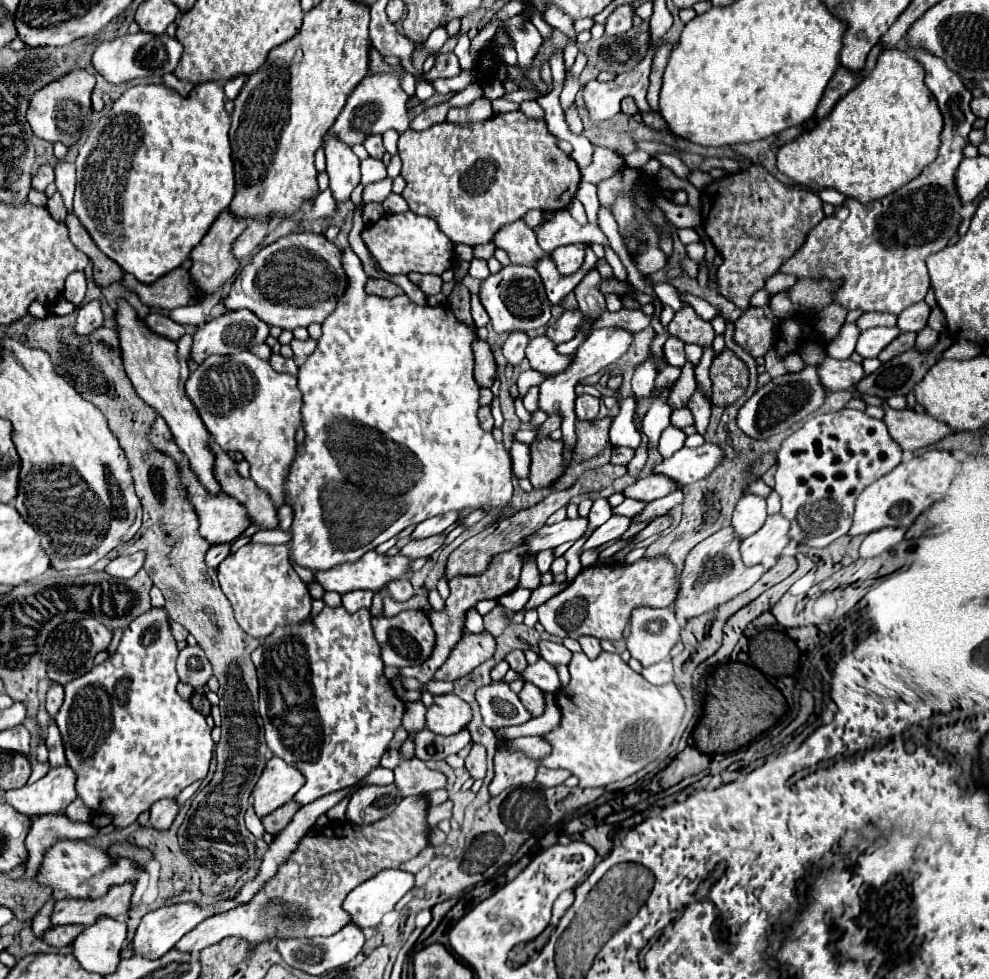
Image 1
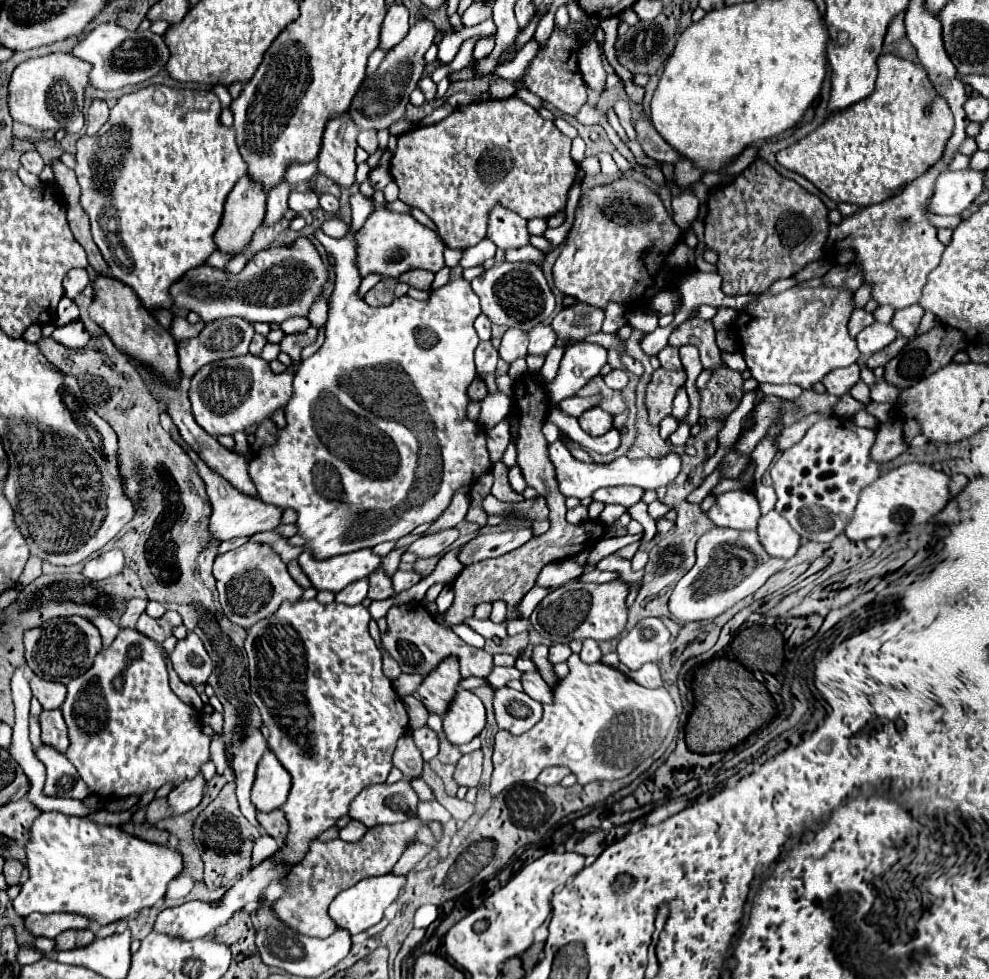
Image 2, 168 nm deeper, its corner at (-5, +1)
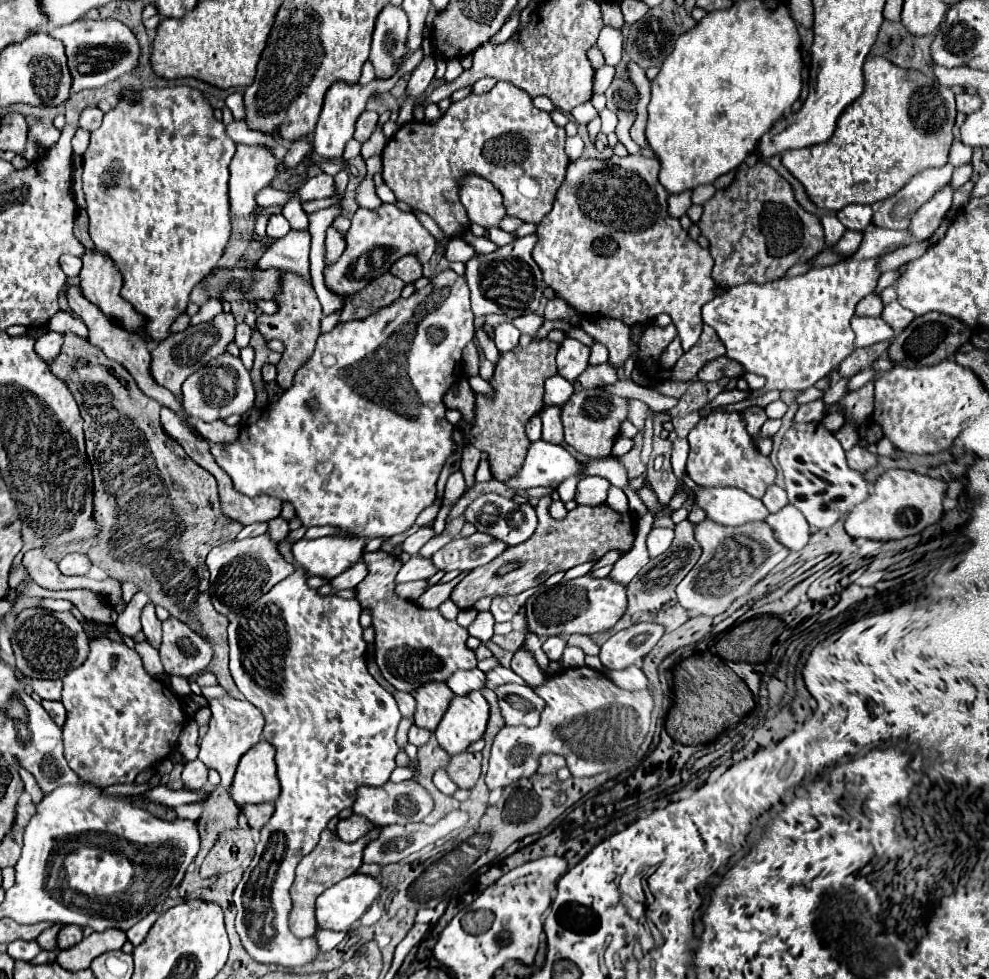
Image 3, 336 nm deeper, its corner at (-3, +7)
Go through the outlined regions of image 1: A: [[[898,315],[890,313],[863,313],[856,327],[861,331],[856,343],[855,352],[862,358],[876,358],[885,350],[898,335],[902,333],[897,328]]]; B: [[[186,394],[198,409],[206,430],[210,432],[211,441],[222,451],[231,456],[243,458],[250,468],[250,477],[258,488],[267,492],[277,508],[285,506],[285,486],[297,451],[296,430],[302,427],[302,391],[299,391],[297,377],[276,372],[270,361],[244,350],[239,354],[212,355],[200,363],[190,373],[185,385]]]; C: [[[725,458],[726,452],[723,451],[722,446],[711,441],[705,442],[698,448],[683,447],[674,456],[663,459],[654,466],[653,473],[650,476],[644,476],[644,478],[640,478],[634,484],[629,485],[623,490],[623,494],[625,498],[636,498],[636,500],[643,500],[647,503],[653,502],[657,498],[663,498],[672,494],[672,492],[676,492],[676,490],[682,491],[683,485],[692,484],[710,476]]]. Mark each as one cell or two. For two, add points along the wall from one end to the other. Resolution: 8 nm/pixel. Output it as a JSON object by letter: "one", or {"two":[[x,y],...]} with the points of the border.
{"A":{"two":[[896,327],[872,326],[861,331]]},"B":"one","C":{"two":[[653,473],[665,475],[682,485]]}}

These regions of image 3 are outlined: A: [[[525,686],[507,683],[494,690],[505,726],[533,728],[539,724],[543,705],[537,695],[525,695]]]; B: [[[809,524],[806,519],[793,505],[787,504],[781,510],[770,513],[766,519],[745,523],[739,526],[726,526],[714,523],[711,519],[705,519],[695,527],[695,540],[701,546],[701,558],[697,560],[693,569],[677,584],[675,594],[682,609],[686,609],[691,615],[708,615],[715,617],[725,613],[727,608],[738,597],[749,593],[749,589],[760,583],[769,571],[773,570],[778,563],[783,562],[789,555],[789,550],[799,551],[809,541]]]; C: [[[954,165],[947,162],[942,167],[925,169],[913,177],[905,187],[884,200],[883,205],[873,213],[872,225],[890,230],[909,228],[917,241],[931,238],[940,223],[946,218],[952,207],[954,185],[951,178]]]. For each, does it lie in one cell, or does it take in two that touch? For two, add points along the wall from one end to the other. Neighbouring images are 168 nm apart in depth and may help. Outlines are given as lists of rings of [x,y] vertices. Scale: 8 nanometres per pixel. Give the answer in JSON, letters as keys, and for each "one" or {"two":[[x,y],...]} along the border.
{"A":"one","B":{"two":[[764,519],[764,522],[772,530],[772,535],[788,550]]},"C":{"two":[[950,182],[942,185],[910,217],[909,227]]}}

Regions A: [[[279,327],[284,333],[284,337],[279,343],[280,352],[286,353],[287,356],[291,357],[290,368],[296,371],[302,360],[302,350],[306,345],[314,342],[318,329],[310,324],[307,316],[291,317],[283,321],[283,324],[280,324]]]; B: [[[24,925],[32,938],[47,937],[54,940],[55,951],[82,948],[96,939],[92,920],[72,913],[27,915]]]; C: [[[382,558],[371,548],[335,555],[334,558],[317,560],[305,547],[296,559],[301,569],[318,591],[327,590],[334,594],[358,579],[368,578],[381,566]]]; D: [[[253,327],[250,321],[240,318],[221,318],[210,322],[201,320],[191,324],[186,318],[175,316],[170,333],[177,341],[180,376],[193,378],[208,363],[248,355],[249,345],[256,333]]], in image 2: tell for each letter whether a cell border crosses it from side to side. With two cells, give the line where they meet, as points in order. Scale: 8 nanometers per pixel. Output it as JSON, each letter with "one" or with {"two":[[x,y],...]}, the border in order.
{"A":{"two":[[309,323],[305,330],[284,334]]},"B":{"two":[[91,927],[63,930],[54,940]]},"C":"one","D":{"two":[[206,322],[196,335],[177,341]]}}

